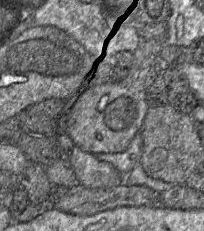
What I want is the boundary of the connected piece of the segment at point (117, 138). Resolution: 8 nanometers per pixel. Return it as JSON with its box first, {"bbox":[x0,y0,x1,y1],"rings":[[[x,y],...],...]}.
{"bbox":[67,40,164,155],"rings":[[[143,40],[133,52],[132,67],[123,80],[105,83],[96,88],[80,89],[67,111],[67,132],[75,146],[94,155],[120,153],[128,148],[141,130],[150,108],[145,79],[151,67],[160,64],[160,52],[163,45],[164,43],[160,41]]]}

